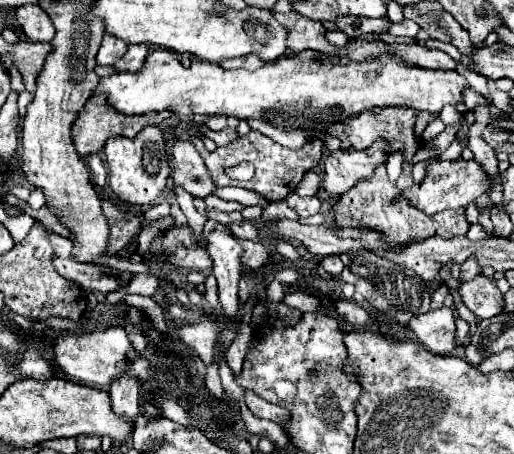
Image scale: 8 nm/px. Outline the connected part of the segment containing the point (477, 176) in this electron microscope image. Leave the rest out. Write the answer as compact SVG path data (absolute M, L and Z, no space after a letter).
M453 160L453 162L433 162L427 168L427 176L421 184L415 184L405 194L405 198L415 206L421 208L425 214L437 214L441 210L457 210L457 208L467 208L471 202L475 202L489 186L487 174L481 170L481 166L475 160Z

